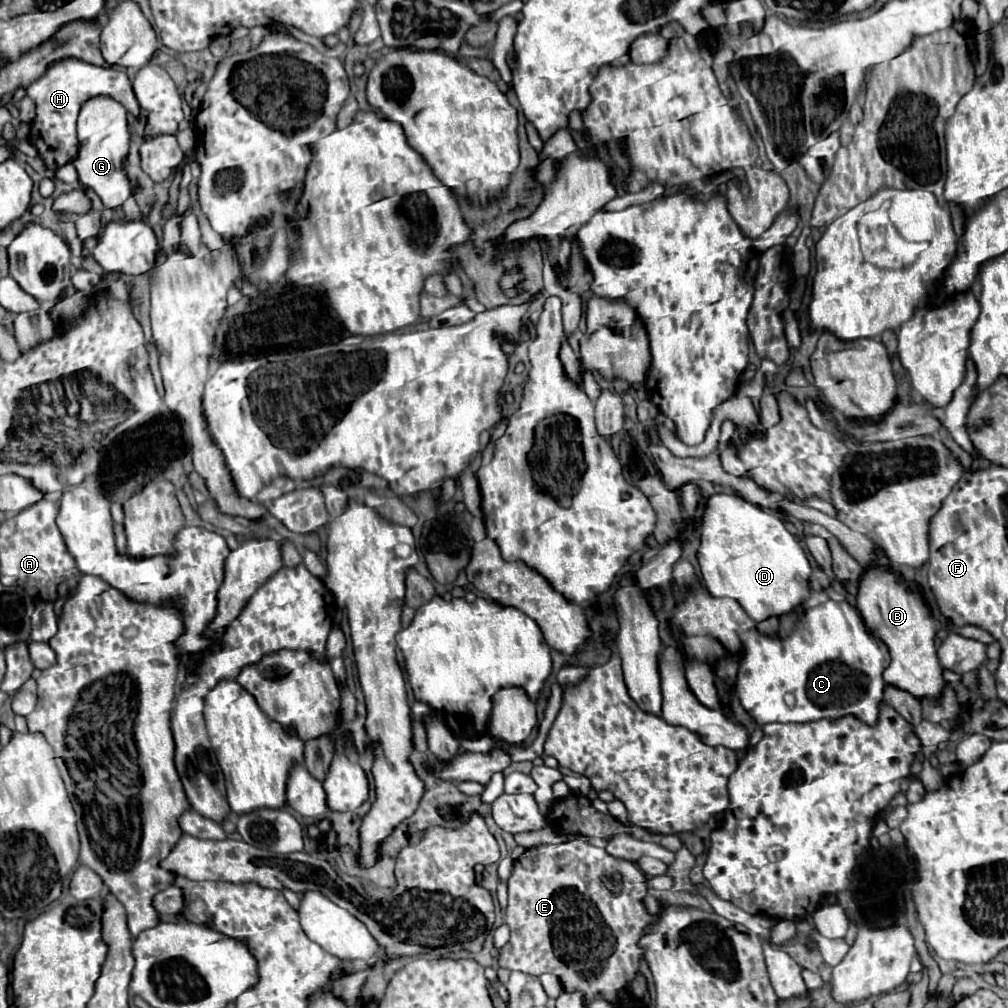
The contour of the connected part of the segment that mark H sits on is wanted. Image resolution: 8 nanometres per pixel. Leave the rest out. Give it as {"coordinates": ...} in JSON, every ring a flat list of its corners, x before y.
{"coordinates":[[61,59,59,63,53,63,43,77,39,77,35,83,27,87,27,95,35,99,37,105,37,117,31,123,29,143,37,149,45,167,51,171,57,171,59,167,75,159,79,151,75,123,81,105,87,99,93,99,97,95,113,95,113,99,119,101,135,119,139,119,141,115,141,107,137,103,137,97,125,71,115,71,111,67,97,67,91,63,83,63,79,59]]}

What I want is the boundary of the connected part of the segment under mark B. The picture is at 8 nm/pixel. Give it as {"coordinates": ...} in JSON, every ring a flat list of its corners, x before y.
{"coordinates":[[865,571,859,583,857,607,863,619,871,623,871,631,875,631,875,635,879,635,879,639,889,647,891,663,883,671,883,679,889,685,911,693,915,699,941,699,947,683,935,651,935,633,939,631,939,623,931,617,931,611,927,611,927,603,923,603,923,599,915,599,903,583,895,583,895,575,887,575,887,571]]}

